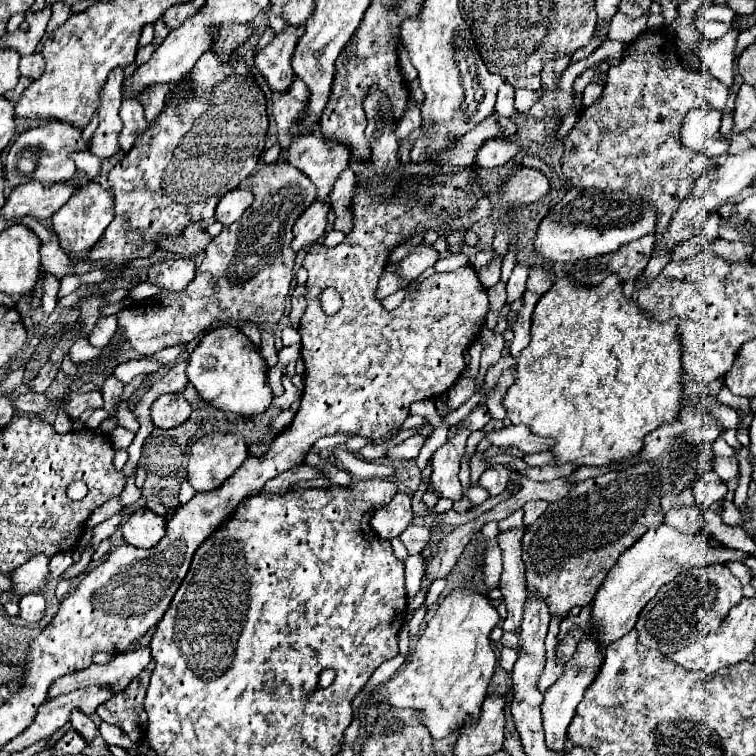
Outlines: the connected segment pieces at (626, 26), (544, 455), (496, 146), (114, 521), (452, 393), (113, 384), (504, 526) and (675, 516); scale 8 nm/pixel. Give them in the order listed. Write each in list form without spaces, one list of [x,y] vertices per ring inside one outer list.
[[[618,10],[611,21],[608,38],[630,44],[646,31],[647,20],[648,17],[643,15],[643,21],[631,21],[627,15]]]
[[[538,452],[538,454],[524,454],[522,460],[530,466],[544,466],[544,464],[552,464],[552,454],[550,452]]]
[[[488,140],[488,144],[480,148],[480,156],[476,156],[476,164],[480,168],[500,168],[508,164],[520,150],[522,146],[510,140]]]
[[[120,512],[120,514],[114,514],[112,518],[104,520],[104,522],[102,522],[102,524],[98,524],[98,526],[94,526],[94,528],[92,528],[92,532],[94,532],[92,548],[98,548],[98,544],[100,544],[104,538],[110,538],[110,536],[114,534],[116,526],[120,524],[120,520],[122,520],[122,512]]]
[[[460,378],[450,390],[448,390],[448,410],[456,410],[460,404],[464,404],[474,394],[474,378]]]
[[[108,376],[104,380],[104,386],[102,386],[102,396],[104,396],[104,410],[108,410],[110,414],[116,412],[116,408],[120,406],[118,402],[118,396],[122,394],[122,388],[124,384],[120,380],[116,380],[114,376]]]
[[[523,509],[517,510],[507,518],[501,520],[499,524],[499,528],[501,532],[505,532],[506,530],[510,530],[512,528],[517,528],[523,524]]]
[[[676,506],[668,510],[668,514],[664,516],[664,522],[678,532],[696,532],[700,530],[698,516],[700,516],[698,506]]]

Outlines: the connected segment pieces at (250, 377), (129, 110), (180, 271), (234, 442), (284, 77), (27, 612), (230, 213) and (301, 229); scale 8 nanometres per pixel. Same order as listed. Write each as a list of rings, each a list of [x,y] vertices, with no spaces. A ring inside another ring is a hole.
[[[222,326],[204,334],[200,344],[190,354],[186,374],[200,398],[212,408],[252,418],[266,412],[272,404],[272,390],[268,388],[266,376],[268,368],[260,350],[232,326]]]
[[[124,100],[118,114],[124,122],[124,130],[120,134],[120,146],[124,152],[128,152],[134,148],[136,138],[144,134],[144,128],[148,128],[148,122],[144,118],[144,108],[138,100]]]
[[[180,258],[180,260],[172,260],[172,262],[154,266],[150,270],[148,282],[158,284],[164,290],[184,290],[192,278],[194,278],[194,260]]]
[[[210,434],[192,444],[188,462],[188,480],[194,492],[220,488],[248,458],[240,434]]]
[[[286,26],[284,32],[276,36],[266,48],[262,48],[254,58],[254,66],[262,72],[262,76],[266,78],[268,86],[274,92],[284,94],[294,82],[290,60],[298,40],[300,40],[300,28]]]
[[[26,594],[22,596],[20,600],[20,618],[24,618],[26,622],[34,624],[34,622],[40,622],[46,614],[46,602],[44,602],[44,596],[40,594]]]
[[[246,186],[234,188],[226,196],[220,198],[216,206],[216,220],[222,222],[224,226],[230,226],[246,212],[250,204],[252,204],[252,192],[248,192]]]
[[[320,202],[308,206],[306,212],[296,220],[294,224],[294,240],[292,240],[292,252],[300,254],[308,246],[316,244],[326,234],[326,216],[330,210],[330,202]]]

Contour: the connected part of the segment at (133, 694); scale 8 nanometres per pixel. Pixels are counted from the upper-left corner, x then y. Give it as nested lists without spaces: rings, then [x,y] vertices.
[[[152,660],[140,672],[140,676],[136,676],[136,680],[132,680],[132,684],[126,688],[126,692],[116,694],[114,698],[100,704],[100,708],[96,708],[98,716],[104,722],[122,728],[122,732],[126,732],[132,742],[142,742],[144,734],[146,734],[148,724],[146,724],[146,712],[144,712],[142,704],[144,704],[146,688],[148,688],[154,666],[156,666],[156,662]]]

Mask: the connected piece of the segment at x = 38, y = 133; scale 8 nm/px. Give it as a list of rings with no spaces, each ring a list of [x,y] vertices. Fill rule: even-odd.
[[[50,120],[48,124],[44,124],[40,128],[32,128],[18,136],[18,140],[14,142],[14,146],[10,148],[10,152],[6,156],[6,182],[10,188],[14,188],[28,180],[38,180],[44,186],[52,186],[52,184],[70,180],[72,174],[76,172],[74,164],[70,162],[70,154],[76,150],[84,150],[84,148],[88,148],[88,144],[82,140],[82,132],[78,128],[72,128],[70,124],[60,124],[58,120]],[[18,160],[30,160],[34,168],[28,174],[22,174],[16,168]]]

